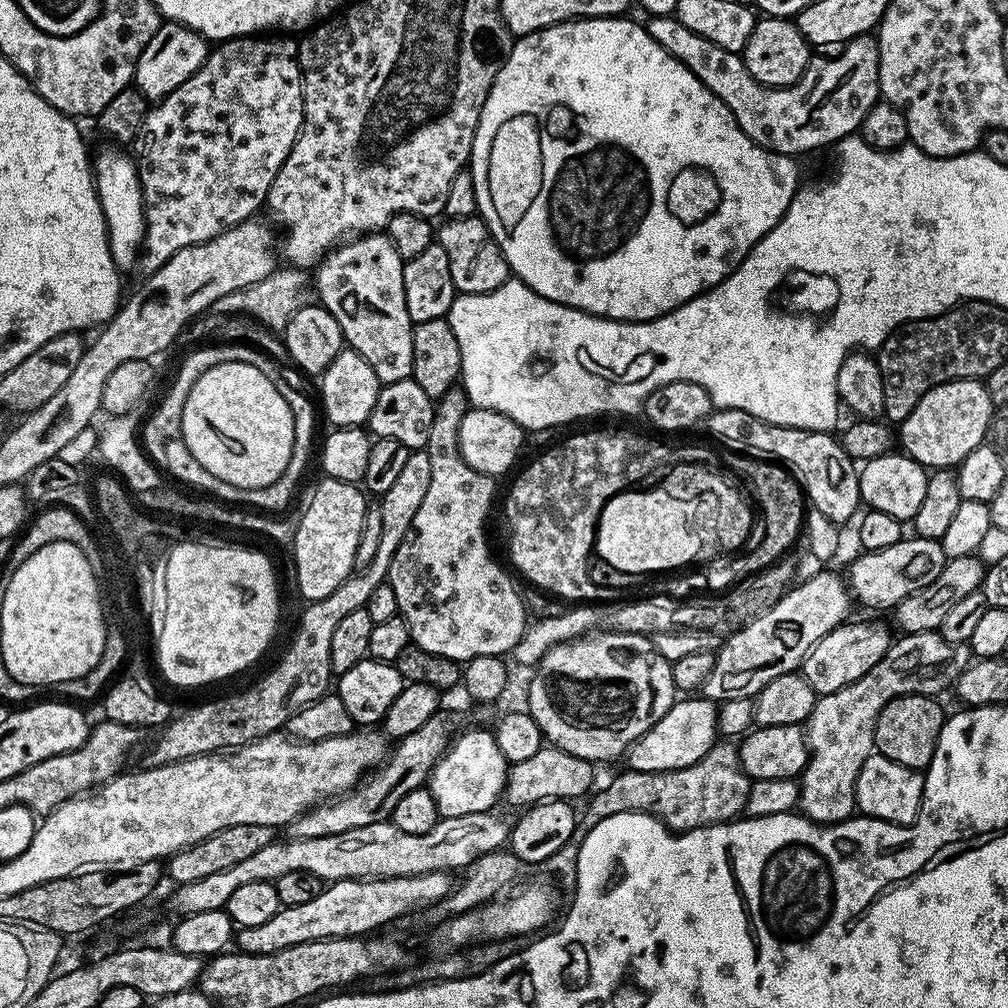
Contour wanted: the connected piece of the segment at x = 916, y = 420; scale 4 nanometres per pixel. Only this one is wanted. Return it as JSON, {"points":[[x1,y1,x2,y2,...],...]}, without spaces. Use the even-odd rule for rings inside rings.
{"points":[[983,379,951,380,930,390,909,416,899,421,898,444,911,460,917,460,926,470,952,470,970,450,985,443,993,415,994,405]]}

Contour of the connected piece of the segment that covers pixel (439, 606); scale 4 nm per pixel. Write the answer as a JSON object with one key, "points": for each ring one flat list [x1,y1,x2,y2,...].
{"points":[[460,390,439,397,435,405,426,445,430,458,430,487,426,489,426,498,422,498,422,506,418,506,418,514,414,514,411,530,402,538,398,550,394,550,386,581,398,598,398,613,408,624,411,643,422,650,430,650,430,654,442,654,457,662,511,653,530,625,519,590,496,565,484,537,484,523,496,496,497,481,474,470,460,457,457,430,469,407,468,397]]}

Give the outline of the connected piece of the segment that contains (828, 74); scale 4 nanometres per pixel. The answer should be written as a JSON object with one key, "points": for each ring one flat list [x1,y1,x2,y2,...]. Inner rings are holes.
{"points":[[648,16,646,27,650,38,678,62,685,64,734,114,738,126,756,144,770,152,783,152,795,157,796,152,835,145,843,136,859,129,862,118,881,99,880,46,875,35,856,36,839,49,837,56,809,59,808,69,786,88,768,88,759,84,746,70,743,55,714,46,710,38,694,34,671,16]]}

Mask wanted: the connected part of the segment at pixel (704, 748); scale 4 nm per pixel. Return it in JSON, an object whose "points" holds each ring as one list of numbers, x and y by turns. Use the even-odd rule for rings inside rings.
{"points":[[680,698,626,753,627,767,633,772,669,772,694,766,718,740,718,704,703,698]]}

